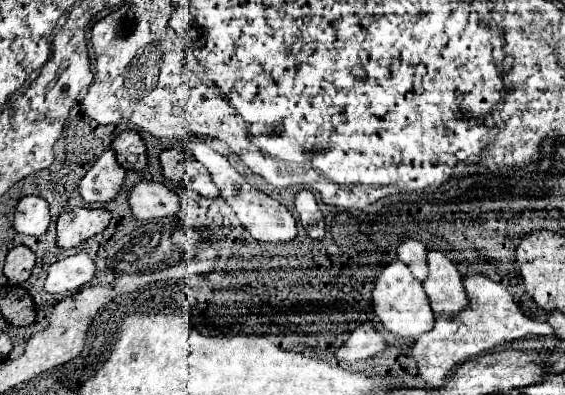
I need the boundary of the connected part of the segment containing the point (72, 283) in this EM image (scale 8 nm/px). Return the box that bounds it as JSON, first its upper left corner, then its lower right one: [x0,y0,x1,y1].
[45,251,95,293]

